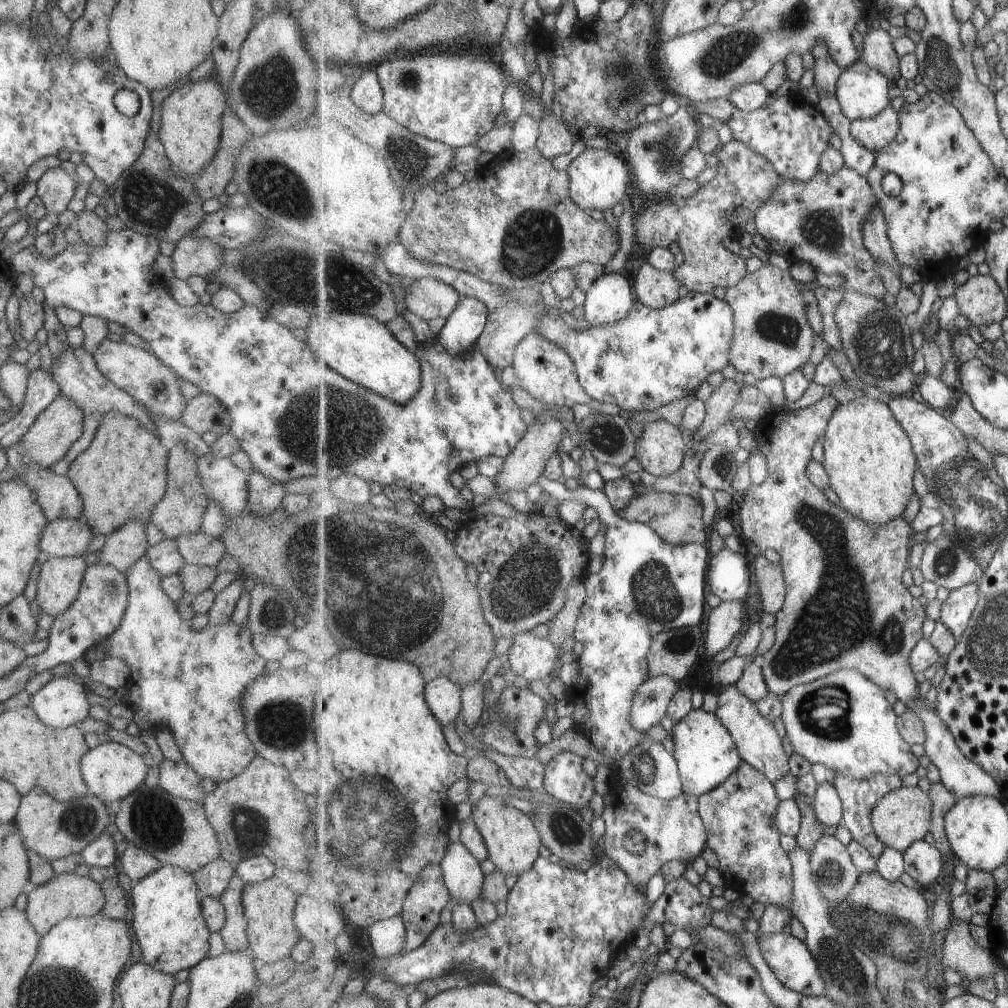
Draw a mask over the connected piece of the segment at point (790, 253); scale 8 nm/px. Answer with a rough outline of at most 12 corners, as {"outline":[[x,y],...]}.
{"outline":[[845,164],[807,182],[781,177],[754,221],[790,265],[841,274],[817,291],[825,340],[849,290],[888,293],[864,243],[878,203]]}

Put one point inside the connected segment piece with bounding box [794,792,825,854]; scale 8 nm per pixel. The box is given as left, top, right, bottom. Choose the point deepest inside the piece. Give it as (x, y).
(811, 831)

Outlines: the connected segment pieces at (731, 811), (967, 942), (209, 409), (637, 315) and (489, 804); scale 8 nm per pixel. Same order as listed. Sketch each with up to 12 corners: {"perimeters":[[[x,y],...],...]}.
{"perimeters":[[[744,759],[700,797],[727,887],[793,914],[775,784]],[[952,919],[944,941],[943,966],[969,981],[995,976],[991,949]],[[211,394],[186,400],[179,421],[199,435],[229,432],[229,414]],[[690,291],[611,326],[545,316],[592,398],[630,413],[731,365],[733,308]],[[484,796],[473,818],[490,860],[521,876],[543,844],[531,816]]]}

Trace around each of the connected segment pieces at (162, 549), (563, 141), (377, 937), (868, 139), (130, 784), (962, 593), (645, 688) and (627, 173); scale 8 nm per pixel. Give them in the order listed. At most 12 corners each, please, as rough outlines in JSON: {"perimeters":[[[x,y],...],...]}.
{"perimeters":[[[164,537],[144,556],[160,577],[186,564],[176,542]],[[544,110],[536,147],[549,160],[571,152],[579,140]],[[401,914],[368,929],[376,957],[396,956],[407,944]],[[900,112],[853,120],[859,144],[879,153],[897,138]],[[114,741],[80,759],[88,793],[120,802],[144,784],[139,754]],[[979,584],[951,591],[942,621],[955,640],[969,626],[979,602]],[[652,676],[637,690],[631,726],[647,732],[668,712],[679,682]],[[585,149],[568,166],[585,211],[612,209],[633,182],[611,150]]]}

